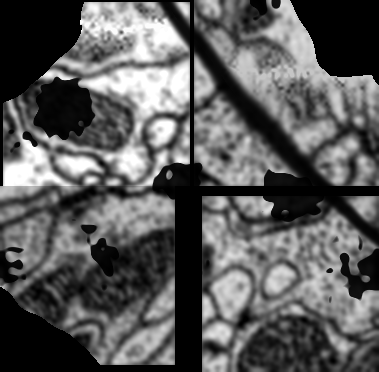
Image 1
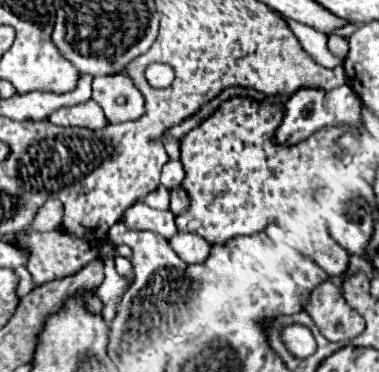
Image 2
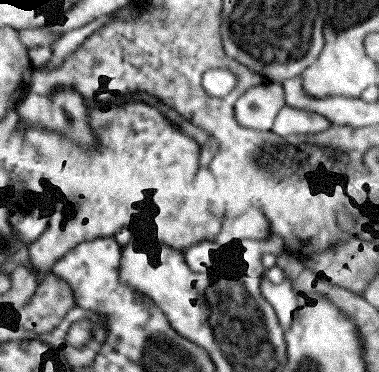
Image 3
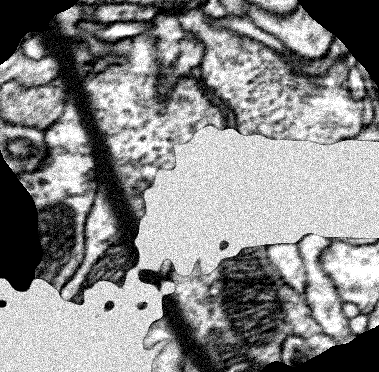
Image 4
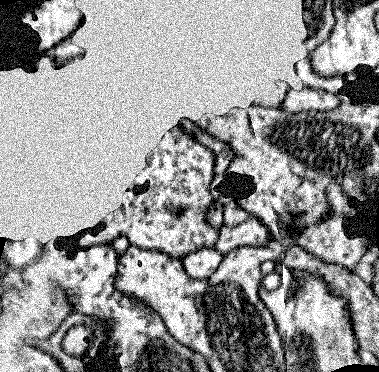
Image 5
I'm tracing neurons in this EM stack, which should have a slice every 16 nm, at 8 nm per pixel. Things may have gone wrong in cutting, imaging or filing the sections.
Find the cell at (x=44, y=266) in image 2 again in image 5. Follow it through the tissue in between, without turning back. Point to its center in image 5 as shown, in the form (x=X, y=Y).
(x=338, y=240)

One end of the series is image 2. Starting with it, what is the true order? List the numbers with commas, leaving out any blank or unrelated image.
2, 5, 3, 4, 1

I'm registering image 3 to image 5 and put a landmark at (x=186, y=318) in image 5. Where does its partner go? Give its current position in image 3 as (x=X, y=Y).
(x=188, y=312)

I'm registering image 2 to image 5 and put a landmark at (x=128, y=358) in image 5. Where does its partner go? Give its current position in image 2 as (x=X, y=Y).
(x=249, y=359)

